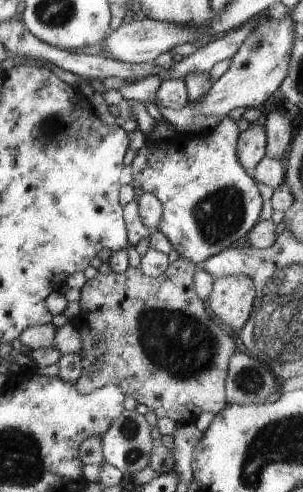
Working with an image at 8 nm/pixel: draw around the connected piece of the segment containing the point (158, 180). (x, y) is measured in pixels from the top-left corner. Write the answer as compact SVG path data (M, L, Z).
M227 115L215 128L199 132L198 135L188 140L182 132L177 137L163 140L161 148L157 150L149 151L149 146L145 144L141 150L137 150L137 156L130 165L133 170L130 184L152 193L162 203L163 216L157 224L157 231L167 236L180 258L200 266L209 256L234 246L237 240L246 237L247 232L260 222L263 198L255 180L247 174L237 158L240 130L233 118Z

